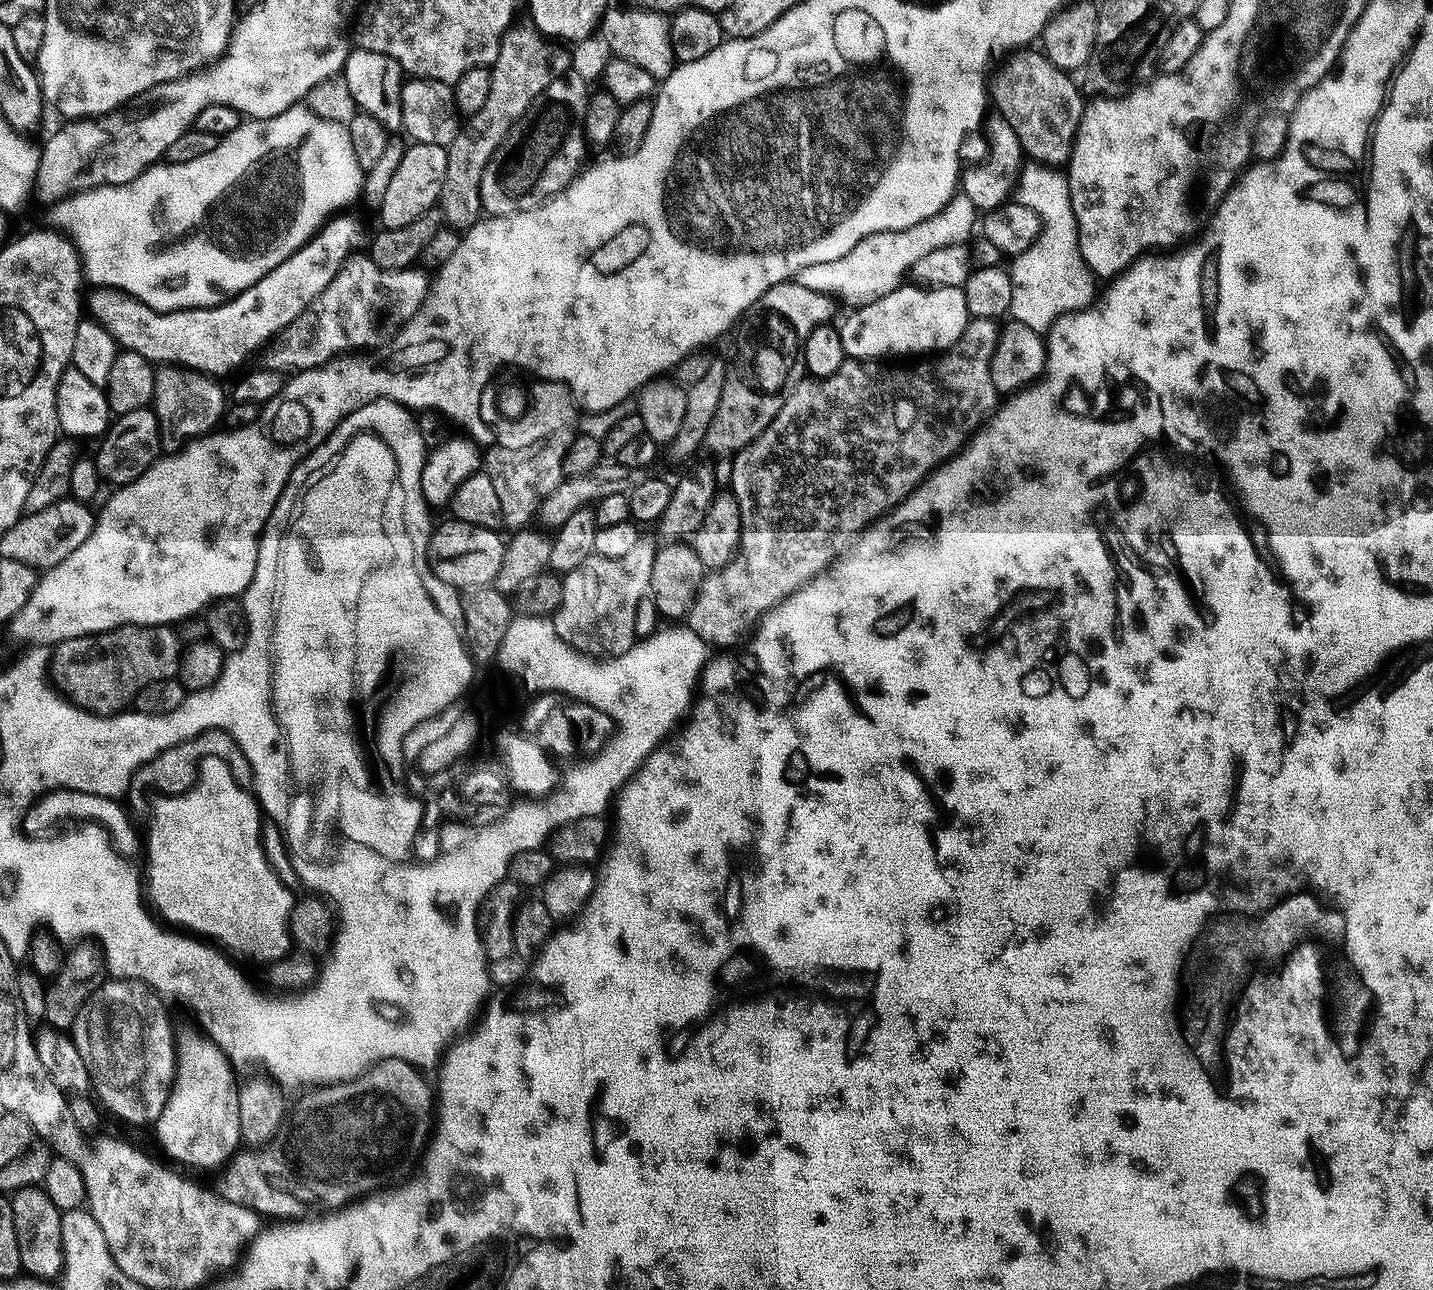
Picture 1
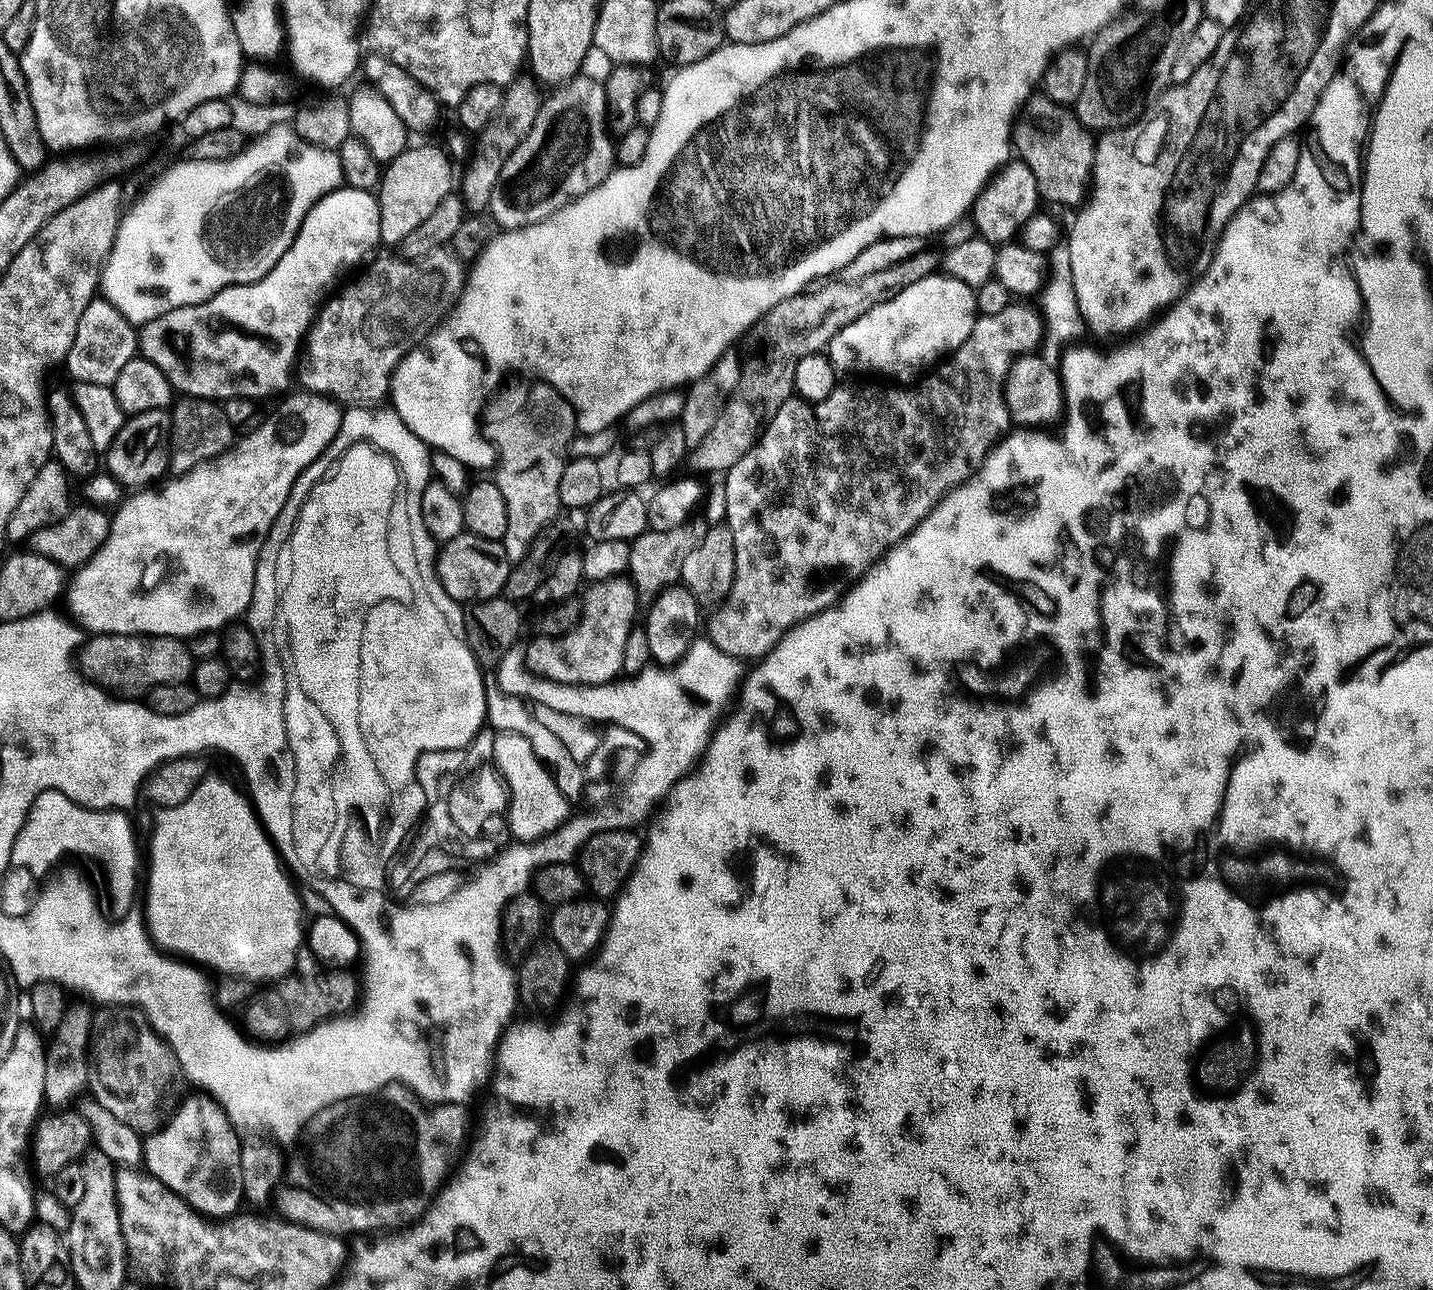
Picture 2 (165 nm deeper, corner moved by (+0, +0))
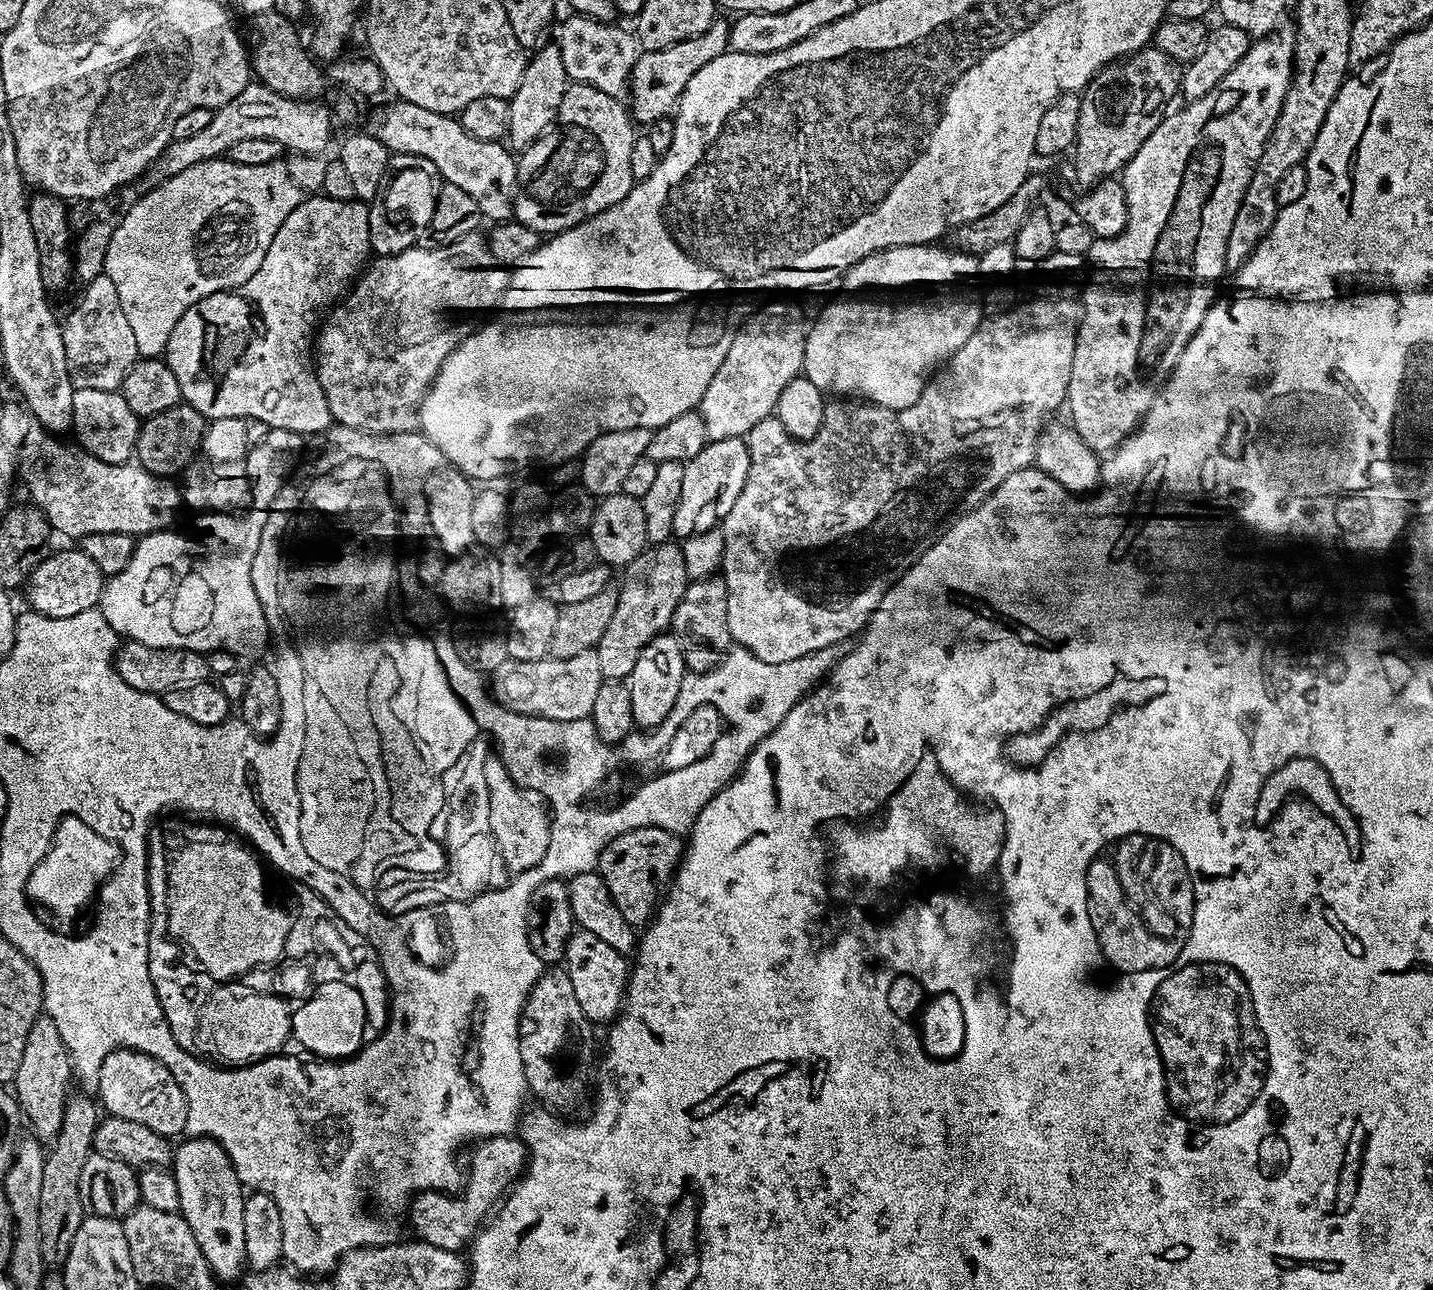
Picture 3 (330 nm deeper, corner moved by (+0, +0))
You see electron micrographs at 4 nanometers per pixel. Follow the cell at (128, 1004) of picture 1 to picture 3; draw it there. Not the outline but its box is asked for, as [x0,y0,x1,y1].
[95,1046,188,1138]

